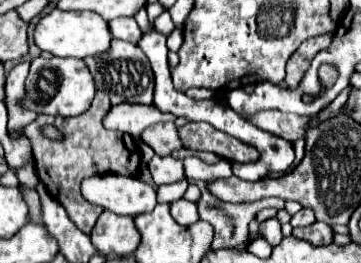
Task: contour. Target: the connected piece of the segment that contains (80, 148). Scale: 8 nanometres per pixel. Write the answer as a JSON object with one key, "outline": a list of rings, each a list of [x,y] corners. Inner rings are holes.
{"outline":[[[99,90],[87,112],[83,112],[75,118],[37,116],[37,120],[33,120],[23,130],[25,136],[33,144],[33,150],[43,150],[43,160],[35,160],[39,180],[45,184],[49,194],[67,210],[71,222],[85,234],[91,234],[99,214],[103,212],[103,208],[91,206],[91,204],[87,204],[87,200],[83,200],[83,196],[79,194],[81,180],[89,178],[89,176],[95,176],[95,174],[131,174],[131,176],[137,176],[137,168],[139,168],[139,162],[141,162],[139,146],[135,144],[133,138],[125,136],[123,132],[103,130],[101,120],[107,114],[109,108],[111,108],[111,102],[109,102],[107,94],[103,94],[103,90]],[[43,126],[55,126],[63,134],[63,138],[61,140],[51,140],[51,138],[43,136],[41,130],[39,130]],[[123,140],[129,140],[129,150],[127,150]]]}

